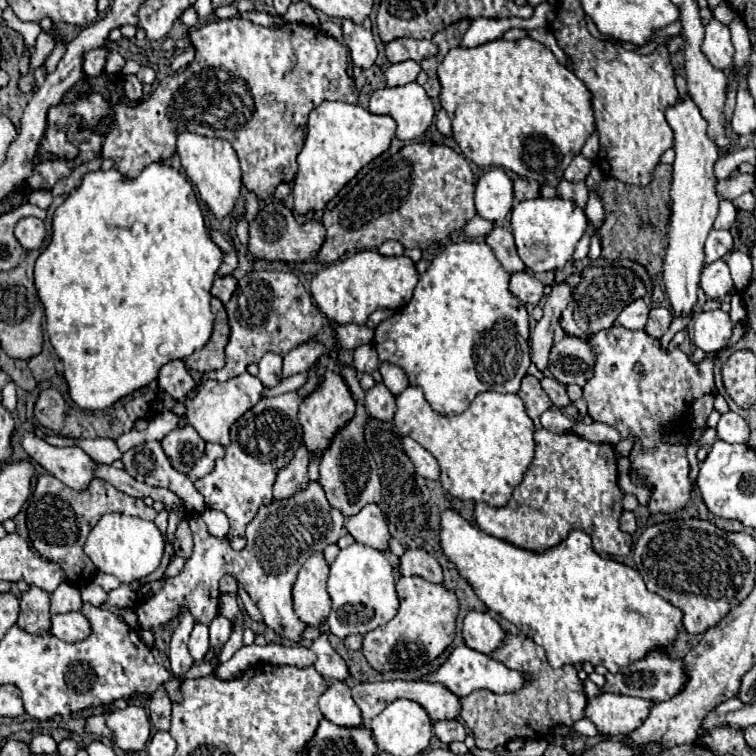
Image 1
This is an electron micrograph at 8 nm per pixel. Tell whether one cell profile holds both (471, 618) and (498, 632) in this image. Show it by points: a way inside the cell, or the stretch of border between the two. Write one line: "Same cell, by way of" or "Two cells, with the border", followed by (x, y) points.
Same cell, by way of (486, 638)

